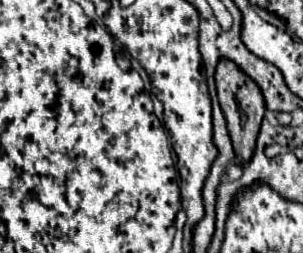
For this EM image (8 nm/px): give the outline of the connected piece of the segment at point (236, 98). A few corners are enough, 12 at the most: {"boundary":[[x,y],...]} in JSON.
{"boundary":[[221,58],[215,82],[239,162],[265,116],[261,88]]}

